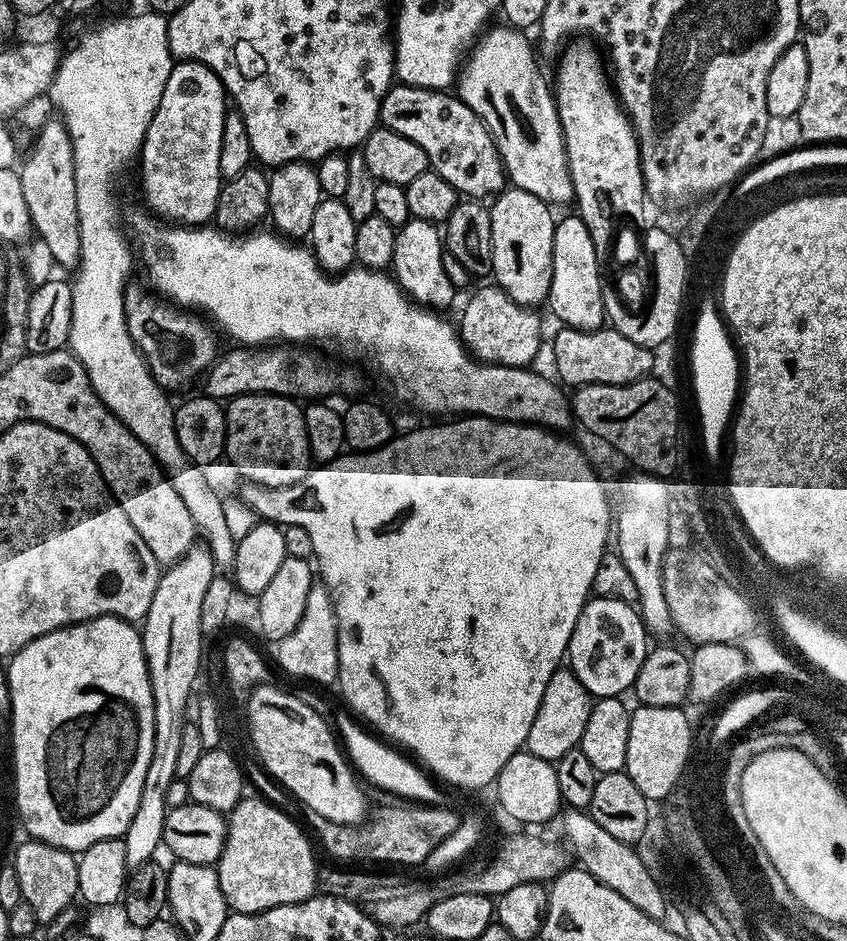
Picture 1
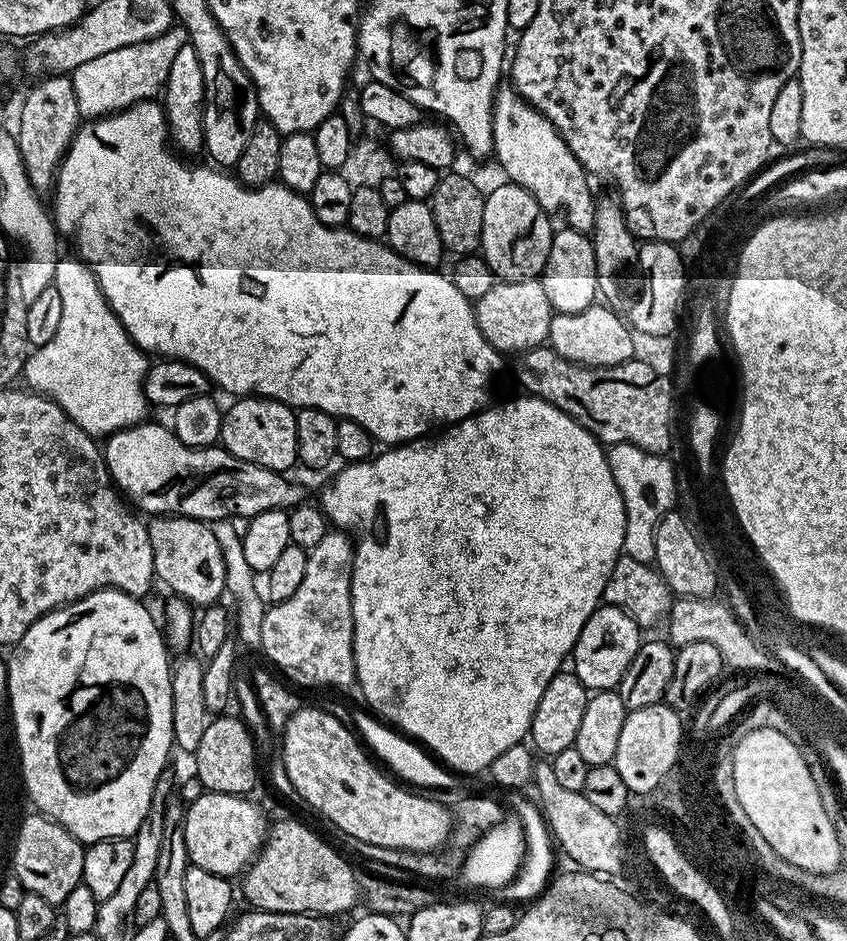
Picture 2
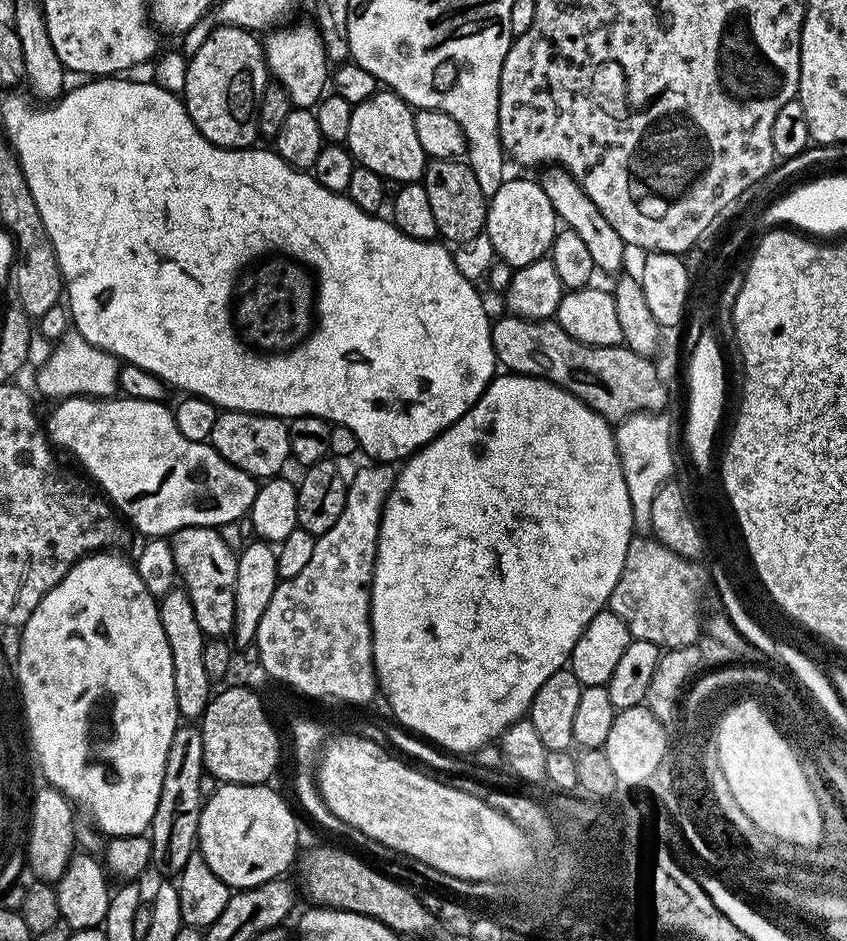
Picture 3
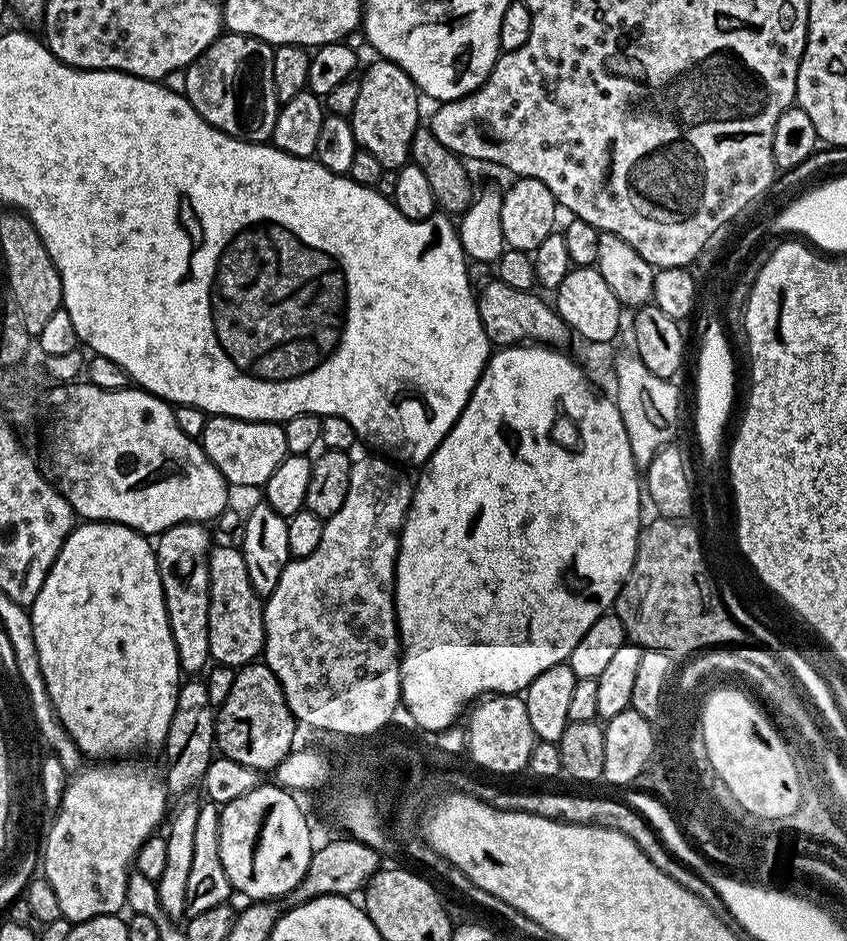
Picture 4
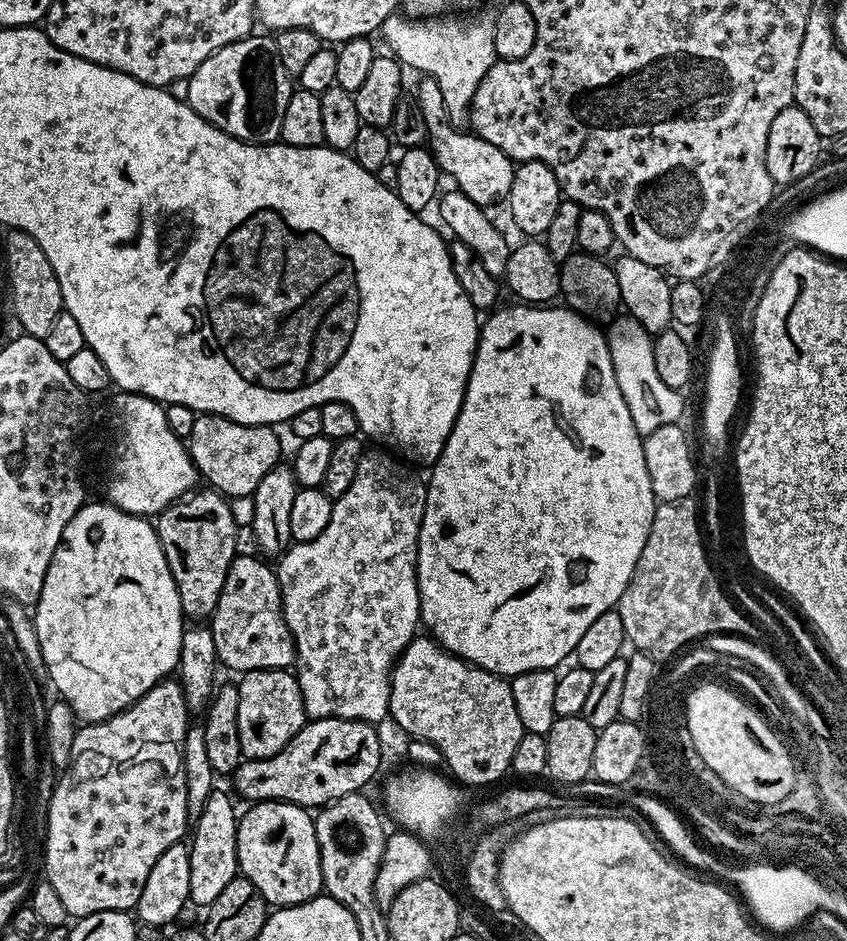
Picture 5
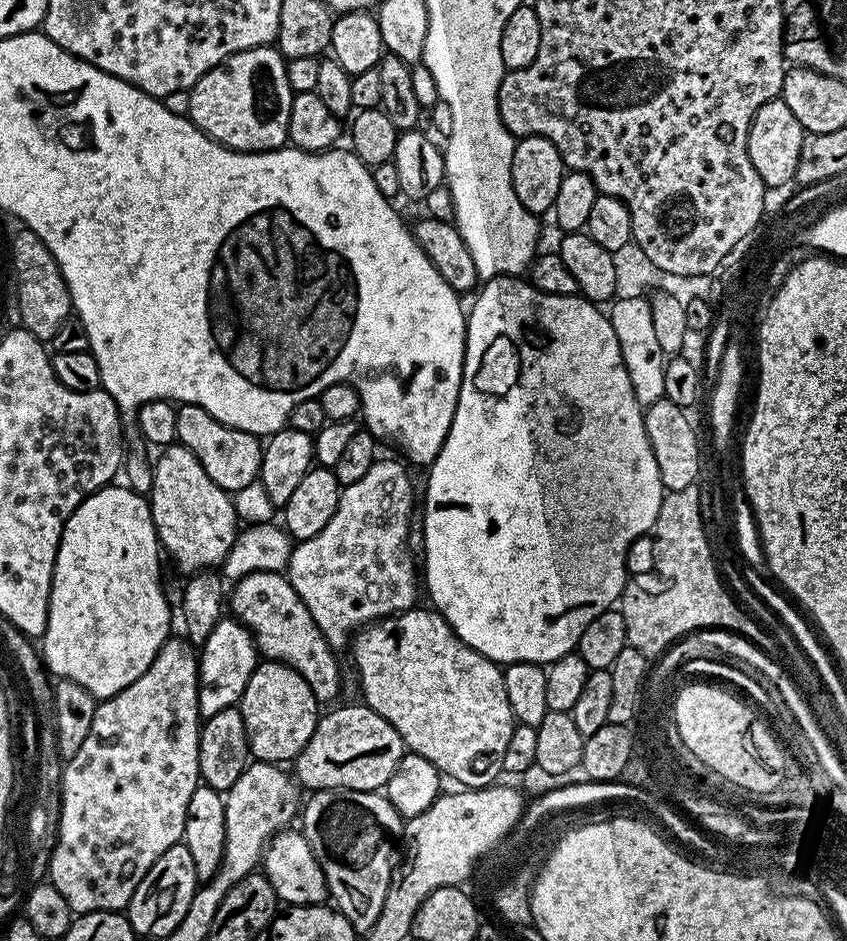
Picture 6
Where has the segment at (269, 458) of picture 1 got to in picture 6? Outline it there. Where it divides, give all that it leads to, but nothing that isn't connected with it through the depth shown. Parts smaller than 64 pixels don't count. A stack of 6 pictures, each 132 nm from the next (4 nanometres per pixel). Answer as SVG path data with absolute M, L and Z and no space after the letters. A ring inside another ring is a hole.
M180 404L176 410L176 417L176 440L184 444L186 450L190 450L194 458L198 458L198 462L202 462L202 470L210 474L210 478L222 491L234 494L257 483L264 453L261 437L255 436L253 432L243 432L231 428L229 424L218 422L197 404Z

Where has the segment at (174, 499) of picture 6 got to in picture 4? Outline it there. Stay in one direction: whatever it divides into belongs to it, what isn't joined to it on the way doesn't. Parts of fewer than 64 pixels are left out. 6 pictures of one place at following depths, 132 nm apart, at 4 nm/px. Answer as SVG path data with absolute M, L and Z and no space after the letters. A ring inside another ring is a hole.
M203 523L170 526L159 533L154 540L156 565L162 582L162 594L166 602L166 618L170 622L170 634L178 654L181 673L200 674L210 664L210 574L208 573L208 553L214 547L212 536Z

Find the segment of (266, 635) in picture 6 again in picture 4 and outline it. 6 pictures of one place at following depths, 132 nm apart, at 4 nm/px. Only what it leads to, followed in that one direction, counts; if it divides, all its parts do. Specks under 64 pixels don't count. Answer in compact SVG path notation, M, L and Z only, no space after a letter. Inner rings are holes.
M228 544L213 547L208 553L210 574L210 657L217 665L239 669L253 663L264 651L264 600L250 586L250 574L246 574L246 558L239 547Z

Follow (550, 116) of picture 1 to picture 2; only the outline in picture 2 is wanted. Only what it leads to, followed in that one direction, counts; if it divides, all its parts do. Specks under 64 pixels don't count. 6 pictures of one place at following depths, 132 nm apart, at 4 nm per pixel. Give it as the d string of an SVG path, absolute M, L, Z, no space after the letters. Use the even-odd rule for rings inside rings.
M501 86L496 89L496 99L492 102L492 129L494 160L508 175L505 177L519 188L526 189L545 212L553 217L561 216L567 227L575 232L591 233L597 201L592 198L592 188L588 185L590 176L556 133L556 127L533 104L523 100L515 88Z

